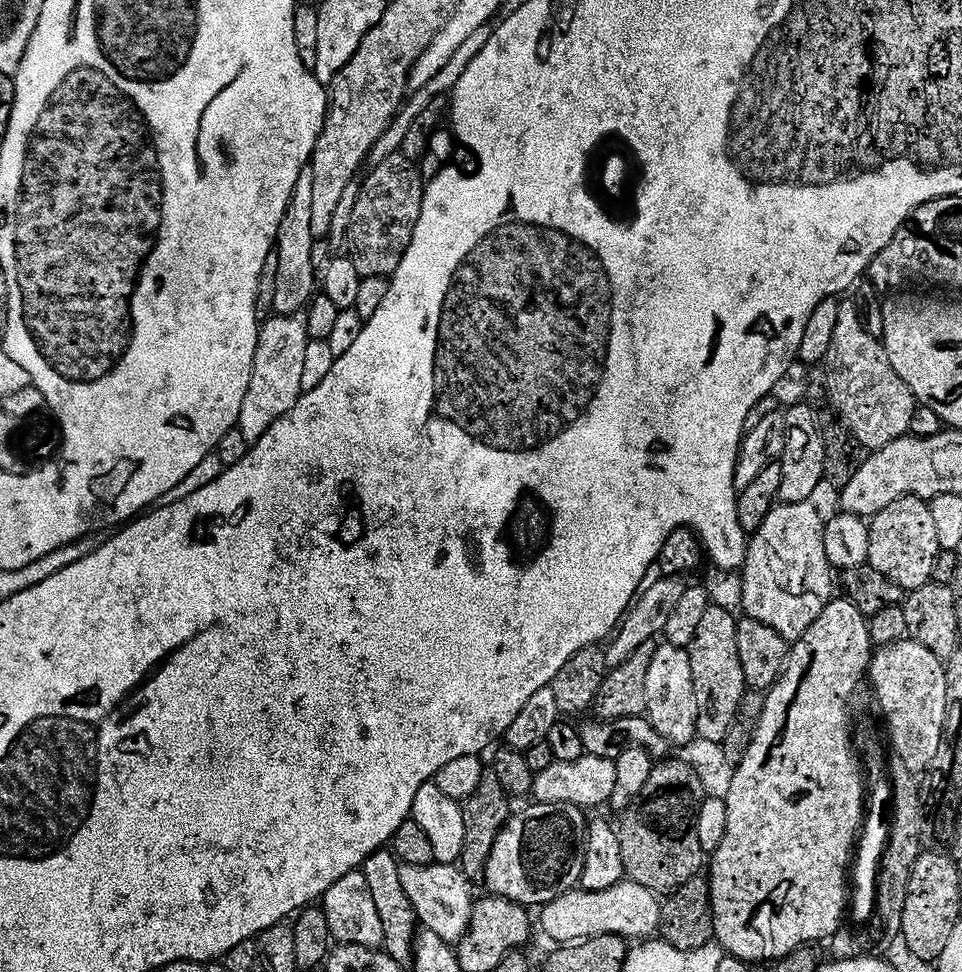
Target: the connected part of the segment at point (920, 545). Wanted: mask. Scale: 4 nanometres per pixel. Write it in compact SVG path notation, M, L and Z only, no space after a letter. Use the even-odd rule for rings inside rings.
M917 496L898 498L898 502L890 502L886 510L871 517L868 525L870 534L870 554L868 565L878 574L886 574L890 582L904 589L905 593L926 586L935 574L936 559L942 551L938 542L938 530L934 526L934 518L930 514L930 503Z

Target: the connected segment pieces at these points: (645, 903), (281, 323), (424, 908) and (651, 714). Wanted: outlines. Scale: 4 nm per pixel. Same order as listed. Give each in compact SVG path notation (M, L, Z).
M625 878L618 886L610 886L610 890L573 890L554 898L554 902L539 909L538 928L539 931L541 928L556 946L574 944L595 936L623 936L629 941L640 942L659 933L661 907L662 900L657 893Z
M303 315L276 316L272 320L265 319L260 326L260 337L254 354L254 366L252 367L252 381L250 390L246 390L246 402L242 402L242 414L238 425L240 433L245 435L248 444L254 445L282 418L282 414L290 414L294 406L304 395L302 390L302 369L306 363L306 346L308 345L308 321Z
M401 864L402 888L406 890L406 898L416 911L417 921L427 931L438 934L438 938L453 946L460 943L466 934L472 917L473 885L456 864L431 864L430 866L410 866Z
M661 643L646 674L646 718L666 738L669 745L688 744L697 739L698 698L694 694L694 674L690 670L687 648Z

